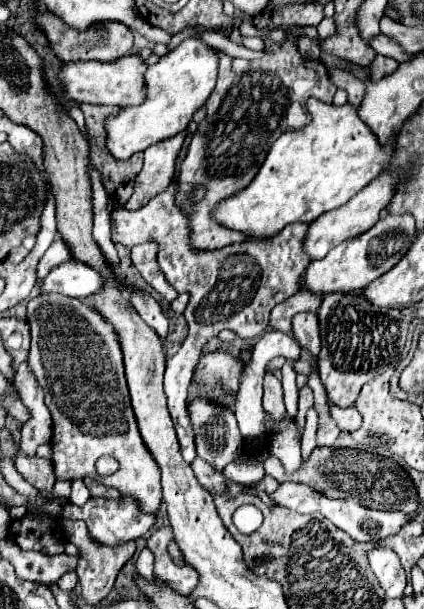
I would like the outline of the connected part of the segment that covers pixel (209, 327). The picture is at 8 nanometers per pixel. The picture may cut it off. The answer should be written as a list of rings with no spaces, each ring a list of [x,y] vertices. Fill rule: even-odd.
[[[171,182],[163,192],[155,194],[149,204],[139,210],[113,210],[111,218],[117,224],[117,234],[113,234],[111,240],[127,248],[143,242],[157,242],[157,262],[161,272],[179,294],[187,292],[191,296],[183,312],[189,324],[189,336],[183,342],[181,350],[167,360],[165,370],[169,414],[175,424],[181,456],[187,464],[191,464],[195,460],[195,444],[187,414],[187,388],[191,384],[201,346],[225,328],[237,332],[237,336],[243,340],[261,336],[265,332],[265,326],[269,324],[271,308],[299,292],[301,274],[311,258],[305,252],[305,236],[309,230],[309,224],[305,222],[289,224],[273,238],[243,240],[217,250],[195,250],[191,248],[189,214],[175,202],[177,194],[179,182]]]

